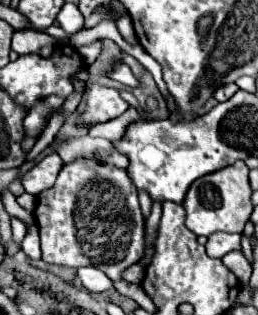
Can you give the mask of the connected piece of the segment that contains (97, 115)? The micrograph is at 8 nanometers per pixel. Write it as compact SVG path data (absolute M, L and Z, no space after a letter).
M83 71L79 75L87 83L87 109L83 113L83 121L87 123L105 123L109 119L119 117L123 111L129 109L129 103L119 95L119 91L91 83L89 73Z

